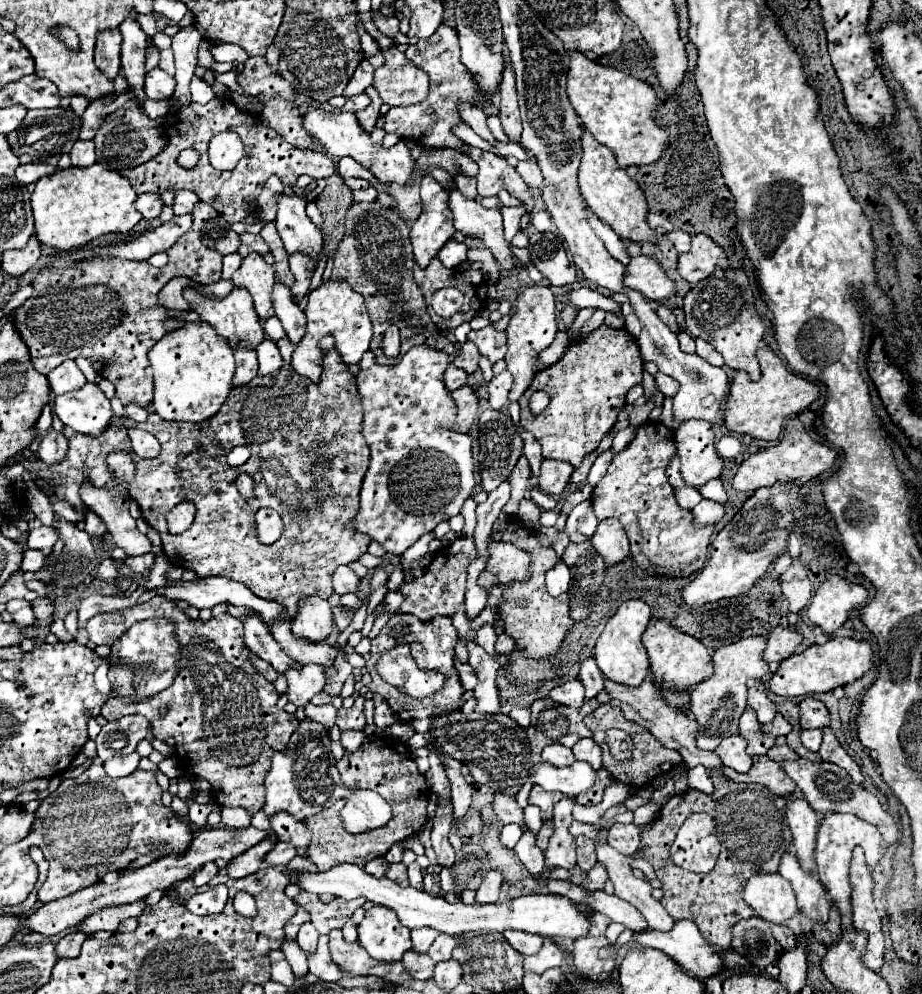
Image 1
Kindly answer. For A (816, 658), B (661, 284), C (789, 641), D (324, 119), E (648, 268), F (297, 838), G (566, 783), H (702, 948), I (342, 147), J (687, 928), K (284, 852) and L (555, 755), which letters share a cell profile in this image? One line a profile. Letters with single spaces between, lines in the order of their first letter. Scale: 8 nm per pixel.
A
B E
C
D I
F
G
H J
K
L

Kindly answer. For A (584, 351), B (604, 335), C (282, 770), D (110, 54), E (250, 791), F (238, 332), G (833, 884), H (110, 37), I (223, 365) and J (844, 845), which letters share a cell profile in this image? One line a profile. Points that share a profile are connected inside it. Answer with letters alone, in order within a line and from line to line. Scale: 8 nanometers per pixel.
A B
C
D H
E
F
G J
I

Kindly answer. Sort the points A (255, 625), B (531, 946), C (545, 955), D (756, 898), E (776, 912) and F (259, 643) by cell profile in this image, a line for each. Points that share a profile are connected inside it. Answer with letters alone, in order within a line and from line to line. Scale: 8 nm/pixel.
A F
B
C
D E

